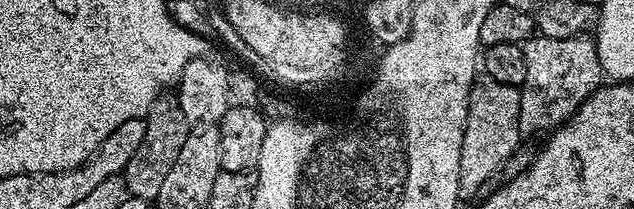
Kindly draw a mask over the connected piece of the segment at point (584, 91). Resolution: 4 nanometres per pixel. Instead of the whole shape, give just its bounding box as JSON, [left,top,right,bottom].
[519,34,605,137]

